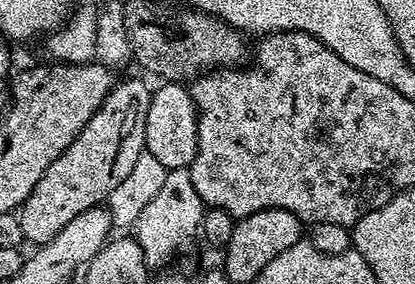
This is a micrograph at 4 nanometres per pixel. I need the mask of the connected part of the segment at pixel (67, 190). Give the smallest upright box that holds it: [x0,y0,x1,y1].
[19,81,151,246]

